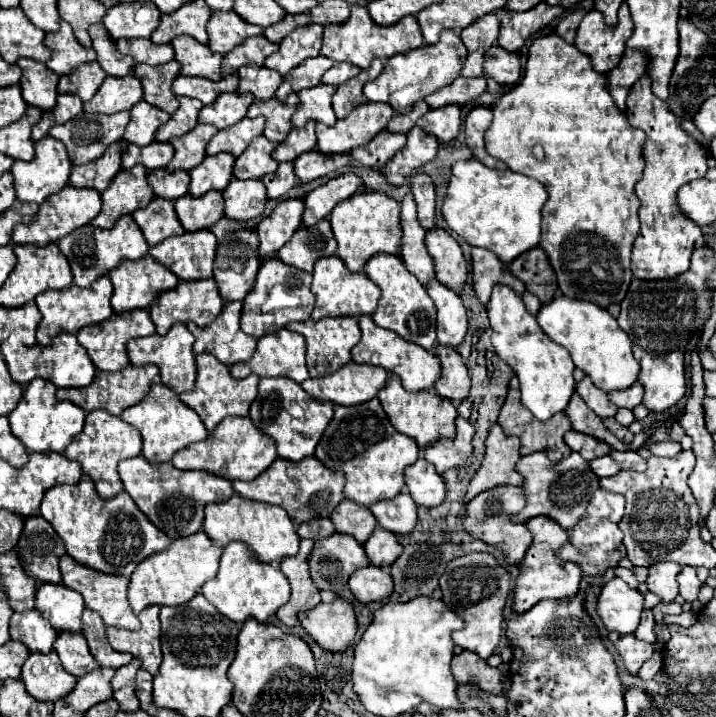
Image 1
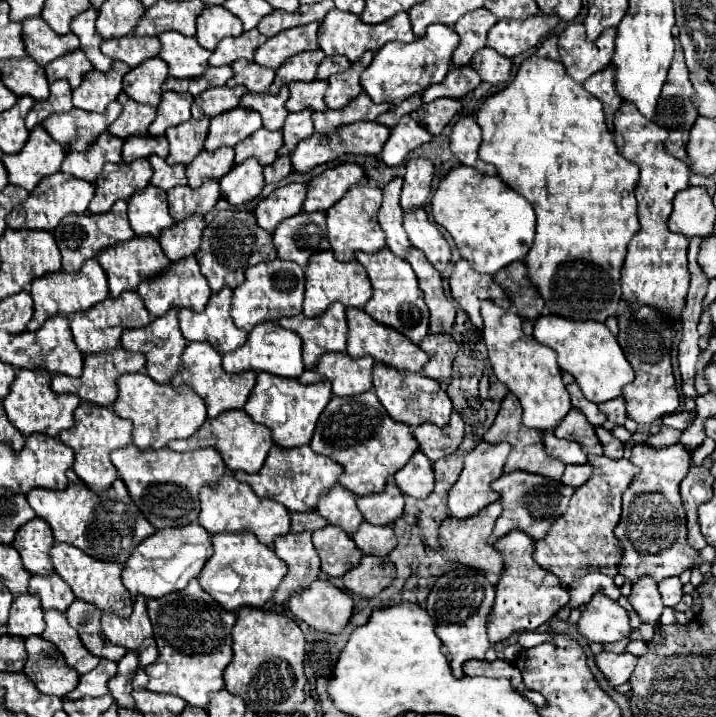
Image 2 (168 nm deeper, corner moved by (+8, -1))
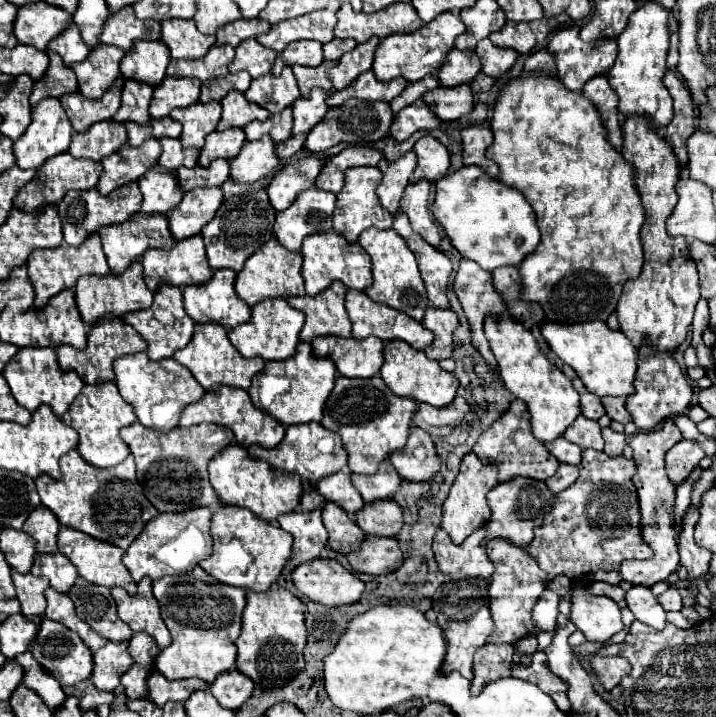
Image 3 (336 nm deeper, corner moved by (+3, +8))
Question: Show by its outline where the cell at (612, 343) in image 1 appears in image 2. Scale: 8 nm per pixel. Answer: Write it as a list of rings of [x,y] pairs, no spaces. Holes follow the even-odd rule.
[[[539,316],[535,320],[533,338],[541,344],[553,348],[557,352],[557,362],[561,370],[573,374],[575,382],[581,386],[583,394],[589,396],[591,402],[607,402],[621,396],[625,384],[633,382],[633,368],[627,362],[617,338],[609,332],[603,322],[595,320],[569,320],[561,316]]]

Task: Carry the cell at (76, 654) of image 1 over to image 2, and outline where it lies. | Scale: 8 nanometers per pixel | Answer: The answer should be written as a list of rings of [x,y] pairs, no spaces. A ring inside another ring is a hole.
[[[57,610],[45,612],[45,624],[47,628],[43,632],[43,638],[57,646],[69,668],[77,670],[79,674],[85,674],[99,664],[99,658],[87,652],[87,648],[79,640],[77,630],[69,626],[67,616],[63,612]]]

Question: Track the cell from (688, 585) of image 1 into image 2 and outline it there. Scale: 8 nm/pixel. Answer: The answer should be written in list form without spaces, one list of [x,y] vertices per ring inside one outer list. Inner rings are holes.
[[[671,576],[671,578],[665,578],[659,582],[659,592],[663,596],[663,602],[665,606],[675,606],[677,602],[681,602],[683,598],[683,584],[679,580],[679,576]]]

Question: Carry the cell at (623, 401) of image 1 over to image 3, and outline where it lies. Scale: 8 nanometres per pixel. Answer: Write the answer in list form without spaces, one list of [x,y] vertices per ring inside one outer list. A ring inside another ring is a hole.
[[[602,397],[602,405],[606,409],[606,415],[614,421],[620,421],[620,423],[632,421],[624,403],[626,403],[626,397]]]

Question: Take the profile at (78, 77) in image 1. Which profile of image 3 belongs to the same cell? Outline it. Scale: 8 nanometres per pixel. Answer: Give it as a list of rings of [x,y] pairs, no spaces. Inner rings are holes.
[[[70,23],[70,27],[66,27],[66,31],[62,35],[58,35],[58,39],[52,39],[48,49],[58,53],[62,57],[64,65],[78,63],[78,61],[86,59],[90,53],[90,47],[86,47],[86,43],[82,43],[82,37],[78,33],[78,27],[74,27],[74,23]]]

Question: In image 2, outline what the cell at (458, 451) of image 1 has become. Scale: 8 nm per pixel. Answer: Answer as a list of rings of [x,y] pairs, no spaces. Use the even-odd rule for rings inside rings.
[[[457,412],[451,414],[451,420],[445,428],[437,428],[435,424],[421,424],[413,428],[413,436],[419,442],[419,450],[431,460],[437,462],[457,450],[463,442],[463,420]]]

